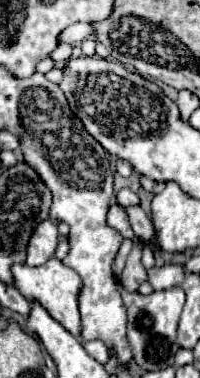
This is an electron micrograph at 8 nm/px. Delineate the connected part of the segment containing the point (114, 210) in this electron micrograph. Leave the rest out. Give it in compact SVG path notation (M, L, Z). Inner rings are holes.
M113 204L109 208L109 214L107 214L107 224L111 228L115 228L123 238L135 238L133 230L131 230L131 224L127 220L127 214L123 212L123 208L119 204Z

